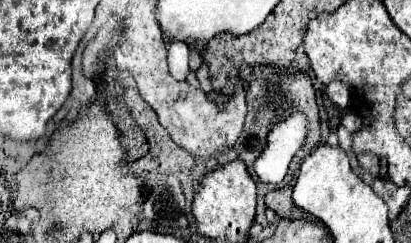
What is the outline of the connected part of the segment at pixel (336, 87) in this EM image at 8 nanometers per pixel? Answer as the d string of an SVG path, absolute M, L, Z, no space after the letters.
M334 80L334 82L330 82L326 88L324 88L324 92L330 96L330 100L338 106L338 108L346 108L348 104L350 104L350 90L348 90L348 86L344 84L344 82L340 82L340 80Z

